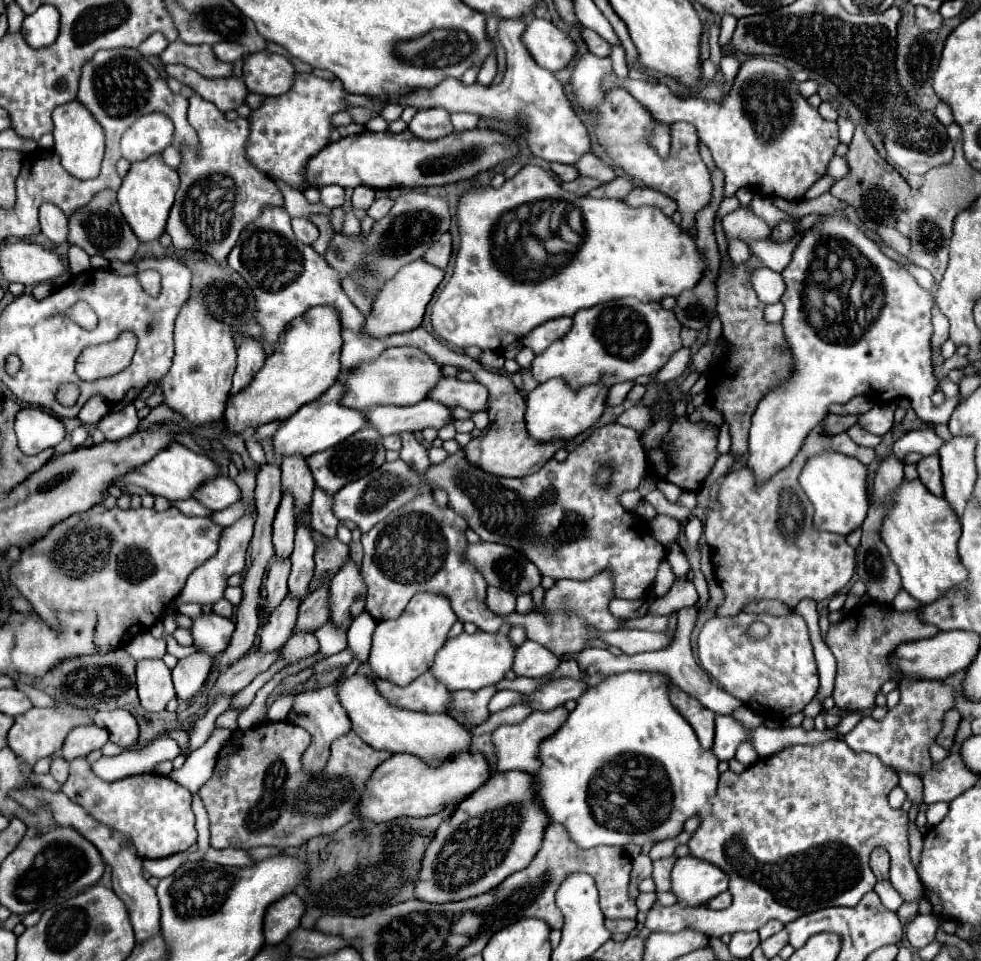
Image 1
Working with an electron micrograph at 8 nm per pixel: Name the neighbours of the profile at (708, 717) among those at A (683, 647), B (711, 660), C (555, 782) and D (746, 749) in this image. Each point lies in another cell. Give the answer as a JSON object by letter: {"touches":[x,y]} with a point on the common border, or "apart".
{"A":{"touches":[694,697]},"B":"apart","C":{"touches":[686,720]},"D":"apart"}

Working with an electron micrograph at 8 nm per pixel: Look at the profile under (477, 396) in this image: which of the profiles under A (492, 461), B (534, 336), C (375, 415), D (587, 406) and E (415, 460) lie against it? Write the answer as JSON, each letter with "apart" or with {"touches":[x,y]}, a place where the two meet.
{"A":{"touches":[487,390]},"B":"apart","C":{"touches":[439,402]},"D":"apart","E":"apart"}

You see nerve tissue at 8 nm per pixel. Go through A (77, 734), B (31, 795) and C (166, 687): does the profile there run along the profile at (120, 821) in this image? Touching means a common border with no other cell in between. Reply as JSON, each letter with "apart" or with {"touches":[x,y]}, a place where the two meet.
{"A":{"touches":[77,757]},"B":{"touches":[103,823]},"C":"apart"}

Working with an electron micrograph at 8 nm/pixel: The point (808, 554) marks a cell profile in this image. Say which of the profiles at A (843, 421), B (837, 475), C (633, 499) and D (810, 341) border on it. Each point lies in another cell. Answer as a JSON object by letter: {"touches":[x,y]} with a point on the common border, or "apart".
{"A":{"touches":[823,433]},"B":{"touches":[811,501]},"C":"apart","D":{"touches":[780,470]}}

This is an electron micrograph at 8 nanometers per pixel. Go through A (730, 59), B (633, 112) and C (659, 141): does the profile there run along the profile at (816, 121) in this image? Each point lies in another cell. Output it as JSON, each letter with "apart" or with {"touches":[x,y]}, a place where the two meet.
{"A":{"touches":[735,76]},"B":{"touches":[636,99]},"C":{"touches":[663,122]}}

